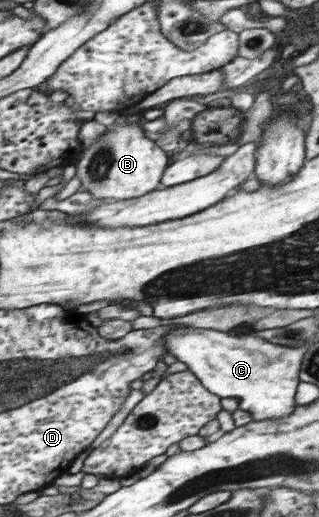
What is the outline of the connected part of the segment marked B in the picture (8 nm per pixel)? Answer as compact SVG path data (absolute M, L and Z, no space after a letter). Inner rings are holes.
M118 117L108 126L105 136L82 152L77 162L76 176L81 181L81 188L94 198L105 201L121 201L140 198L160 188L164 172L168 170L170 154L159 146L155 140L145 136L141 122L123 124Z

